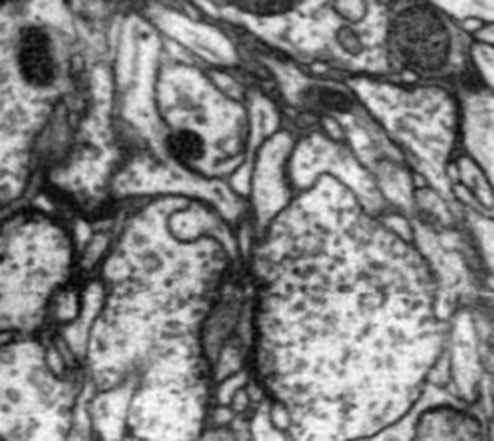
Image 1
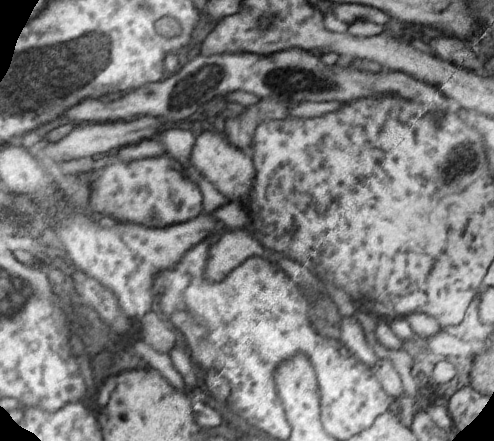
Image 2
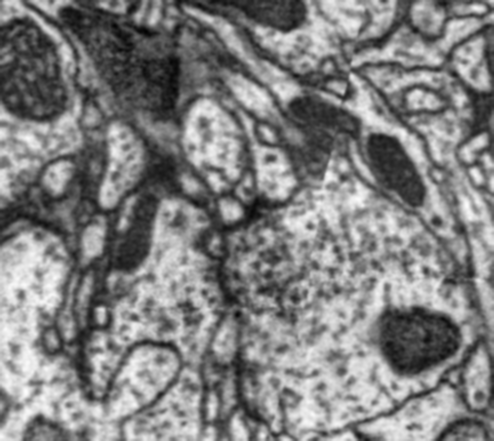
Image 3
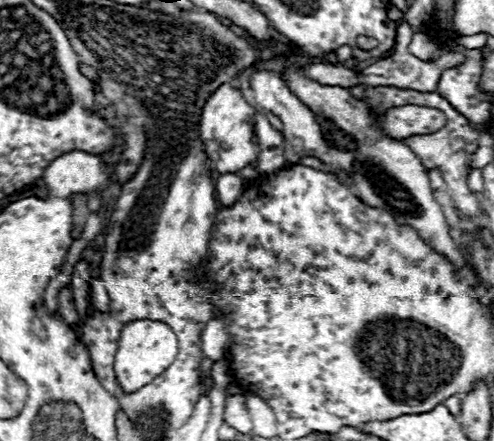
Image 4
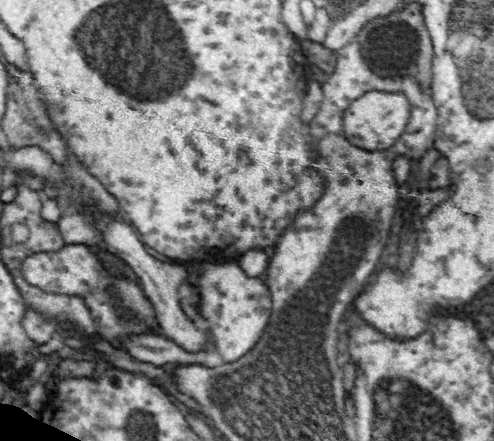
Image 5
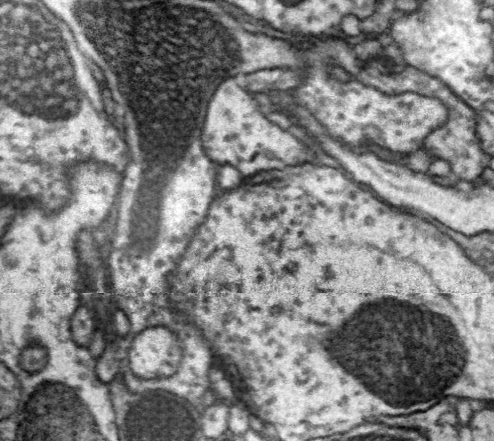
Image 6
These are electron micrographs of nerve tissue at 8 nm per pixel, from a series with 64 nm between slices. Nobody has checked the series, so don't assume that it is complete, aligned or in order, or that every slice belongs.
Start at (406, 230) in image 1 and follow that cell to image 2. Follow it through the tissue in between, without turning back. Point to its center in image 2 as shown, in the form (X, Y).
(309, 109)

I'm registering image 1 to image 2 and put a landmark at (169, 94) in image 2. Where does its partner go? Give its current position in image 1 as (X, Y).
(299, 81)

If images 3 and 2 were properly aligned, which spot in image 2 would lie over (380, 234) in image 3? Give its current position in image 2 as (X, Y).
(349, 136)

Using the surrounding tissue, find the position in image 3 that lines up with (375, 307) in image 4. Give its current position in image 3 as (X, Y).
(378, 290)

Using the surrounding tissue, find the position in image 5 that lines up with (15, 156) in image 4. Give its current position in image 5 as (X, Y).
(452, 357)

